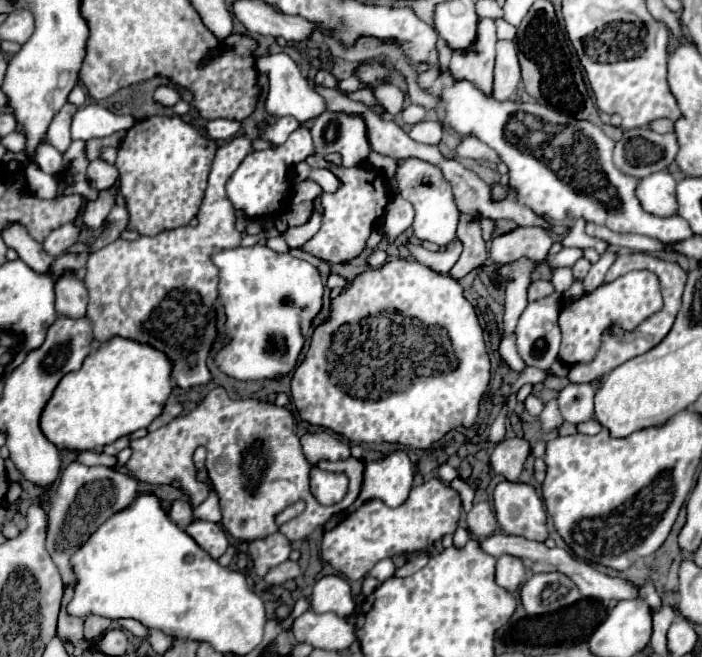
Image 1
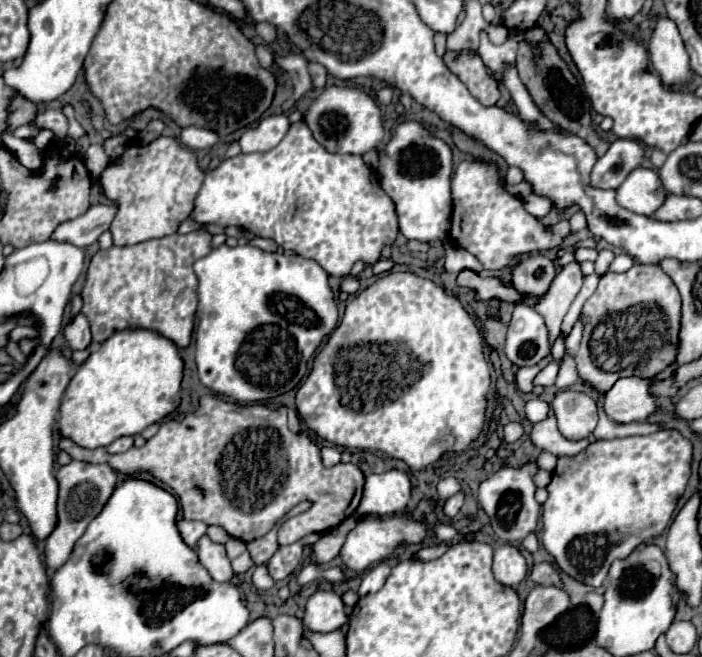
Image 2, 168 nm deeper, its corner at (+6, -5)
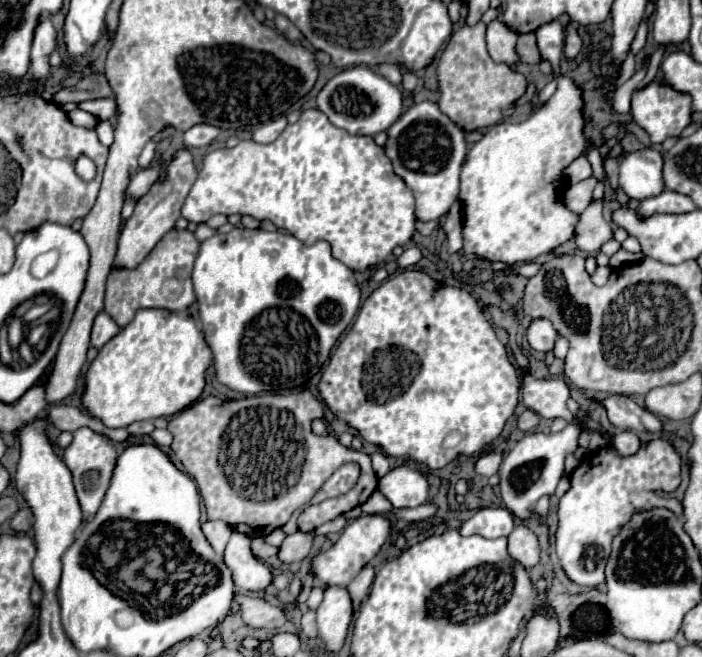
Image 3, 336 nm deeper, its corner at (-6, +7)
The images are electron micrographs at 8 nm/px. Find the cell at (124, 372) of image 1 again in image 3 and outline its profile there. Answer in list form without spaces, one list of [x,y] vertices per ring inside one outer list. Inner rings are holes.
[[[160,308],[138,310],[134,320],[108,340],[90,364],[82,406],[108,428],[126,428],[136,420],[172,416],[202,394],[210,362],[212,352],[190,314]]]

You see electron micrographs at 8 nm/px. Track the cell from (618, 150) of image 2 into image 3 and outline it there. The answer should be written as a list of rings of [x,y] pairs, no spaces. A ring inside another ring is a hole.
[[[590,176],[590,178],[586,178],[586,180],[578,182],[578,184],[568,186],[568,190],[566,190],[566,202],[564,204],[572,212],[582,214],[588,208],[588,204],[592,202],[592,190],[594,190],[596,184],[598,184],[598,180],[594,176]]]

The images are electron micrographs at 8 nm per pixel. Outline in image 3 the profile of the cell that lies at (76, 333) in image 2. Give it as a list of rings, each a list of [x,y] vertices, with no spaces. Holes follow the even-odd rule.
[[[100,312],[92,326],[92,346],[102,348],[112,336],[118,334],[118,330],[120,330],[118,324],[106,312]]]

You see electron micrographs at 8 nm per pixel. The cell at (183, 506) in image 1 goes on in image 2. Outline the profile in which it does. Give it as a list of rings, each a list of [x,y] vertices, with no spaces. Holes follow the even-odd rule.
[[[180,520],[178,522],[178,530],[180,530],[180,534],[182,534],[182,540],[190,546],[190,548],[194,548],[196,550],[196,544],[198,544],[198,540],[206,534],[206,524],[204,522],[192,522],[192,520]]]

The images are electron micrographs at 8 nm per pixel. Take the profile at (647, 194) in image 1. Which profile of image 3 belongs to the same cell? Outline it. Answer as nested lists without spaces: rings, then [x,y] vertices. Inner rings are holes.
[[[644,148],[626,154],[620,162],[620,188],[638,202],[664,192],[660,152]]]

